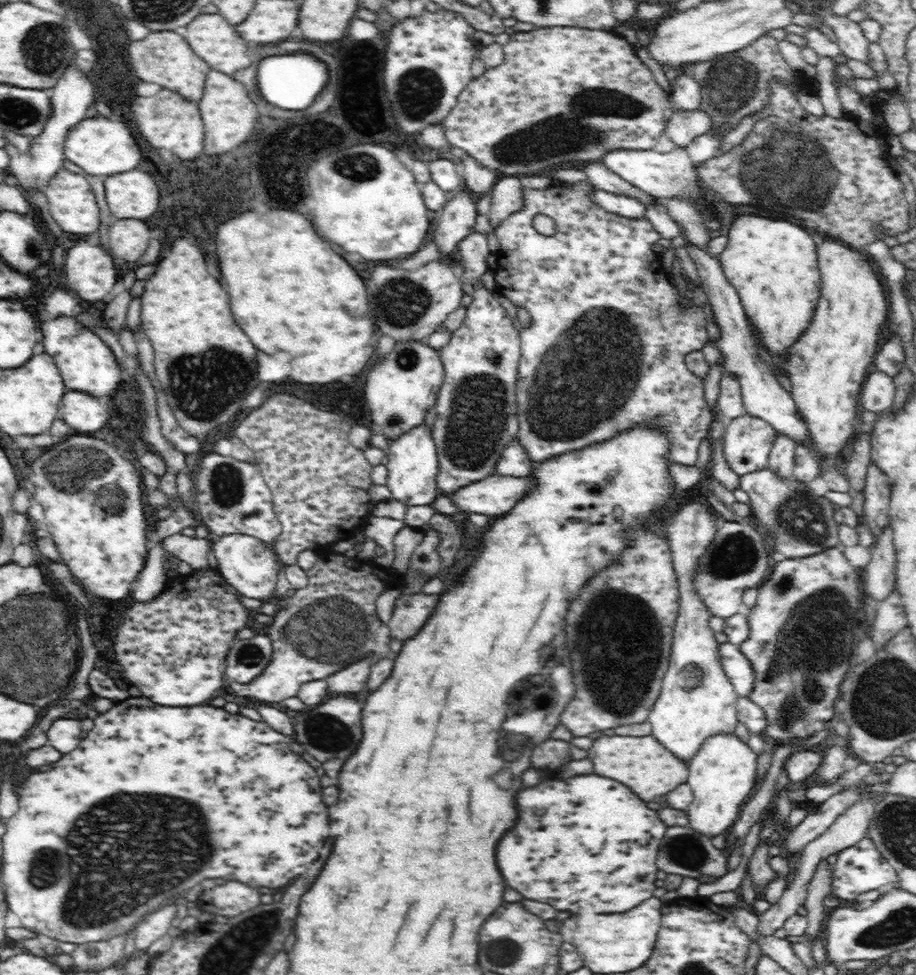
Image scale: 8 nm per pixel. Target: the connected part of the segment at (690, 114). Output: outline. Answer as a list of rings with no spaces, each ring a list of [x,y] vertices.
[[[674,109],[667,122],[668,137],[676,146],[685,147],[696,136],[706,134],[712,127],[712,118],[701,109],[694,111],[678,111]]]

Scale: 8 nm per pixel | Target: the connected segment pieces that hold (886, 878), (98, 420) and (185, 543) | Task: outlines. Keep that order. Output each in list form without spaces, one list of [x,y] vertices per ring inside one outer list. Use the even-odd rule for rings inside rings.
[[[868,837],[838,852],[833,871],[832,894],[842,900],[854,900],[868,890],[878,890],[888,884],[894,885],[894,882],[899,880],[894,867],[881,855],[874,841]]]
[[[66,390],[59,408],[62,410],[59,410],[57,417],[68,422],[80,434],[92,434],[108,420],[104,404],[96,397],[80,391]]]
[[[174,534],[166,538],[162,545],[166,554],[190,564],[193,570],[208,570],[208,552],[212,548],[212,542],[208,539]]]

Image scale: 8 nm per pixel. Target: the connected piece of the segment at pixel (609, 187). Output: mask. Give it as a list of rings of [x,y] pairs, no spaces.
[[[588,163],[583,171],[596,189],[639,198],[644,203],[645,208],[646,204],[654,198],[654,196],[650,196],[647,192],[620,178],[618,174],[602,163]]]

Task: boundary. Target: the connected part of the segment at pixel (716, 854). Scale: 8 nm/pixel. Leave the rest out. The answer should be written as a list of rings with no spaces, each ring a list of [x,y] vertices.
[[[670,826],[660,842],[656,857],[656,867],[667,874],[679,874],[682,877],[698,878],[708,875],[718,879],[728,871],[728,859],[722,850],[716,848],[711,838],[696,832],[689,826]]]

